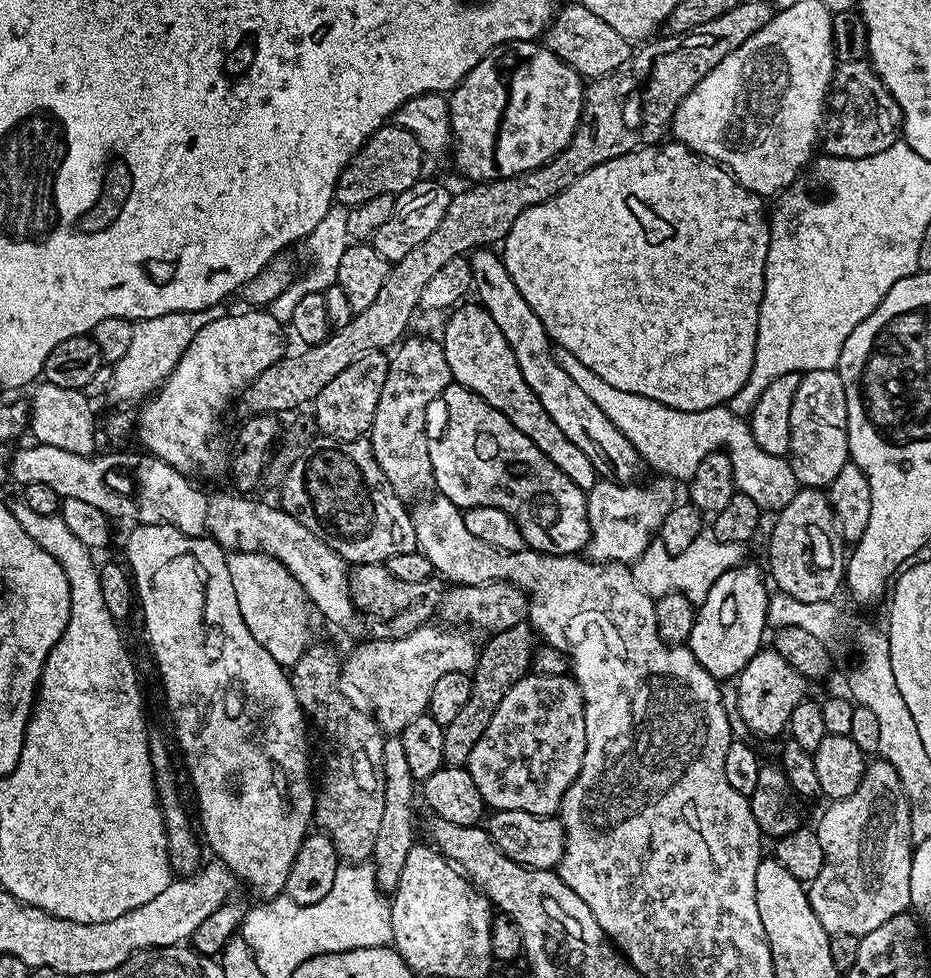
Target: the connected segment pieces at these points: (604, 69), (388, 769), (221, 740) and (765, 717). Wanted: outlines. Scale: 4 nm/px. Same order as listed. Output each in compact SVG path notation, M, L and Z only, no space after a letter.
M582 2L568 4L553 15L551 24L544 29L542 43L584 78L608 76L611 72L620 71L634 52L628 39L618 34L614 26L602 22L602 18L598 18L598 14L594 14L594 10Z
M398 738L385 739L382 750L382 770L384 771L384 805L382 806L382 827L378 838L374 838L374 850L370 857L376 870L376 882L381 889L394 890L398 878L402 878L402 865L406 863L406 854L412 849L412 791L417 791L417 781L410 774L406 763L406 754L402 751L402 742Z
M137 524L131 529L128 541L124 544L124 556L138 597L138 612L144 615L144 632L148 635L148 644L152 647L152 656L156 659L156 668L160 671L160 684L164 687L164 700L168 703L168 712L172 715L172 728L176 731L174 744L184 755L184 764L188 767L188 780L192 783L192 792L196 795L196 808L200 811L198 828L202 833L205 845L212 847L212 852L219 863L226 865L228 871L236 877L241 885L249 884L260 898L275 898L283 893L286 886L286 874L302 846L305 836L309 835L310 825L314 820L316 798L314 784L308 781L308 732L304 711L294 698L292 681L289 673L250 634L238 606L238 594L230 578L228 556L226 552L208 535L188 536L173 525Z
M761 650L754 658L750 658L735 685L738 716L744 719L744 724L750 731L757 732L760 736L776 736L779 732L783 733L787 729L794 706L806 699L807 692L804 691L810 687L805 676L775 650Z

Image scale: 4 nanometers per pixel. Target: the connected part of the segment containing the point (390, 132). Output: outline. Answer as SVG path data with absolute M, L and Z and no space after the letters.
M394 122L386 123L353 154L352 161L342 170L336 183L335 203L353 208L362 202L370 202L370 198L378 198L378 194L397 197L422 179L423 172L420 171L424 163L426 157L422 146L418 146L418 138Z

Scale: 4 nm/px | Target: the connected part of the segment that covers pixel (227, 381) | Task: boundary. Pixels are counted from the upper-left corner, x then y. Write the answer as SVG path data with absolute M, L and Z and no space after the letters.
M268 310L244 311L248 312L240 312L237 316L217 315L214 322L202 326L202 330L194 334L190 346L186 346L178 366L168 375L164 387L141 407L145 408L138 412L138 435L151 455L177 466L204 464L206 471L215 470L220 451L224 448L224 440L220 437L220 415L227 410L228 399L243 393L264 370L274 366L274 362L284 359L286 355L285 325L274 319Z

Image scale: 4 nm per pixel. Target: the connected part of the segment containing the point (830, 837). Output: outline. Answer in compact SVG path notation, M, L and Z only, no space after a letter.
M876 758L865 767L862 781L858 782L858 790L841 800L831 801L828 809L814 824L818 834L818 842L822 842L824 865L818 870L818 878L807 885L808 901L818 914L818 922L831 937L838 934L850 934L862 937L870 934L870 930L878 930L882 922L890 922L898 914L908 912L910 898L910 866L912 865L912 827L910 826L910 805L902 790L901 779L894 766L888 760Z

